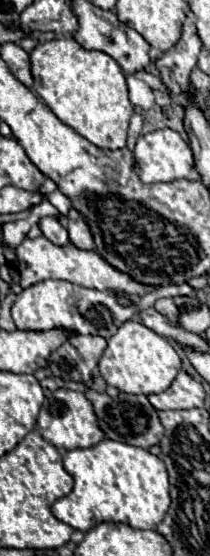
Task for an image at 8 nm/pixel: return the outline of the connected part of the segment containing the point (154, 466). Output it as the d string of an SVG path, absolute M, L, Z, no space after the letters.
M106 438L92 448L66 452L64 468L74 478L74 490L52 504L52 514L74 530L88 532L100 522L124 522L138 530L154 530L170 508L166 466L144 448Z

